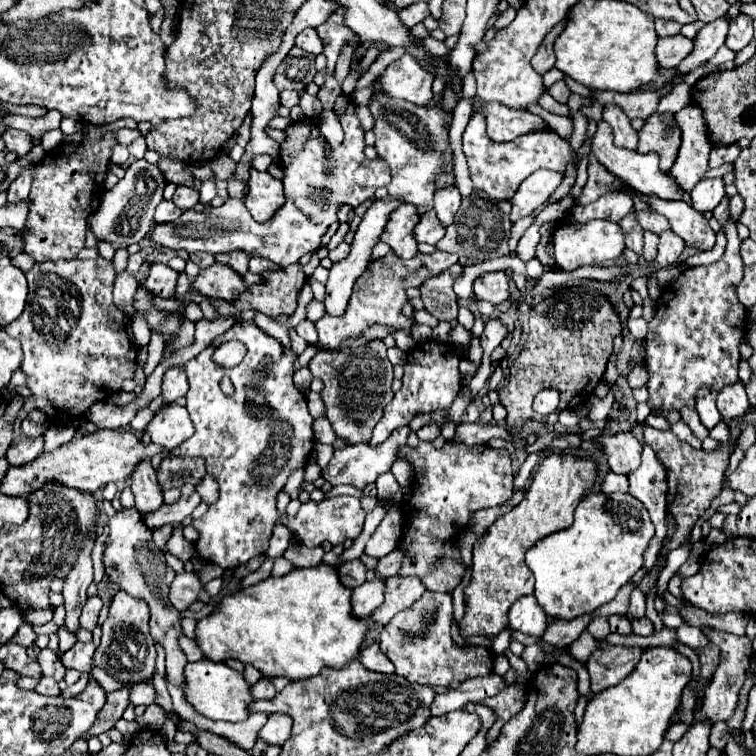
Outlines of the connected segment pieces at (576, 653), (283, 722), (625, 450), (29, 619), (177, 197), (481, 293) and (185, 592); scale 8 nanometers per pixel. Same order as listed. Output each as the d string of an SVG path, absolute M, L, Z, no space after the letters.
M584 631L572 645L570 645L570 655L574 657L574 659L578 659L580 663L586 663L586 657L590 657L590 653L594 651L598 647L598 641L588 633L588 631Z
M272 713L268 717L268 723L260 729L258 737L270 745L282 745L292 731L292 719L282 713Z
M632 433L604 435L604 449L608 453L608 465L614 473L630 473L642 463L642 445Z
M52 608L31 610L25 612L24 621L31 624L32 626L41 626L51 621L53 614L54 611Z
M178 185L172 201L180 207L180 209L192 209L196 203L198 203L198 189L192 189L192 187L186 187L186 185Z
M504 271L496 273L486 273L474 281L474 295L482 301L490 301L492 305L504 303L510 293L508 293L508 277Z
M180 573L172 581L170 603L176 609L186 611L200 597L200 591L202 591L202 581L200 581L200 577L196 573Z

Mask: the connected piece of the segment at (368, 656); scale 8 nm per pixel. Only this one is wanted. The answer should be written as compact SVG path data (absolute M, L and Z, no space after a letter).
M372 643L372 645L364 647L362 653L360 653L360 661L370 671L380 671L380 673L392 673L394 671L392 661L388 661L388 657L380 651L378 643Z

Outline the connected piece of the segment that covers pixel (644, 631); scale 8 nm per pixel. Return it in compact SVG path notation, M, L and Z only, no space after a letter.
M648 617L634 619L634 621L632 621L632 631L634 631L636 635L652 635L652 633L654 633L654 623L652 623Z

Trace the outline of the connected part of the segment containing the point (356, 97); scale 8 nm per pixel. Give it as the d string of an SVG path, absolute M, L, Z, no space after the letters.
M366 87L360 90L356 89L351 96L355 104L368 106L372 98L372 90L370 87Z

